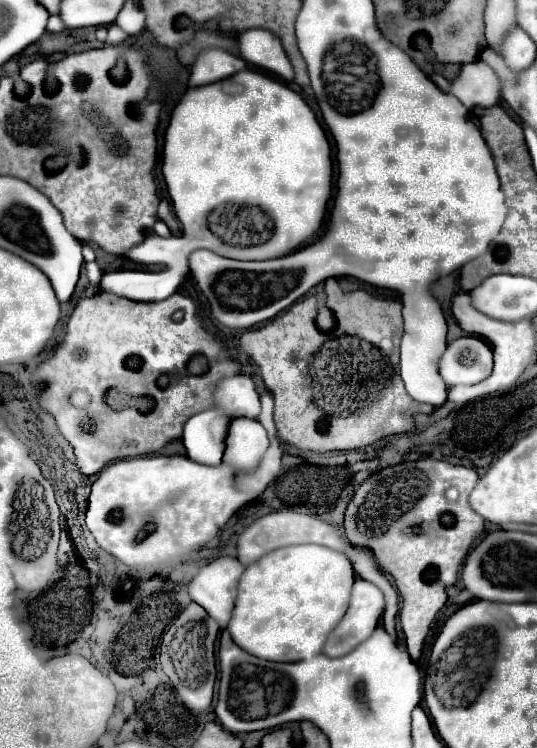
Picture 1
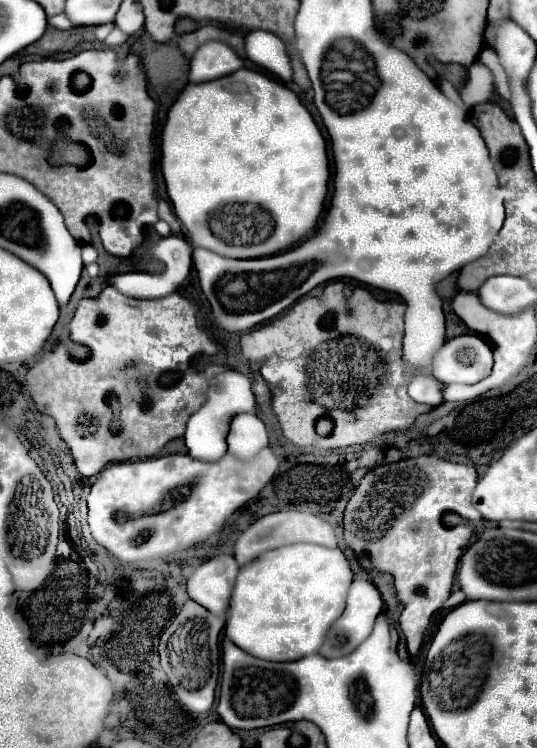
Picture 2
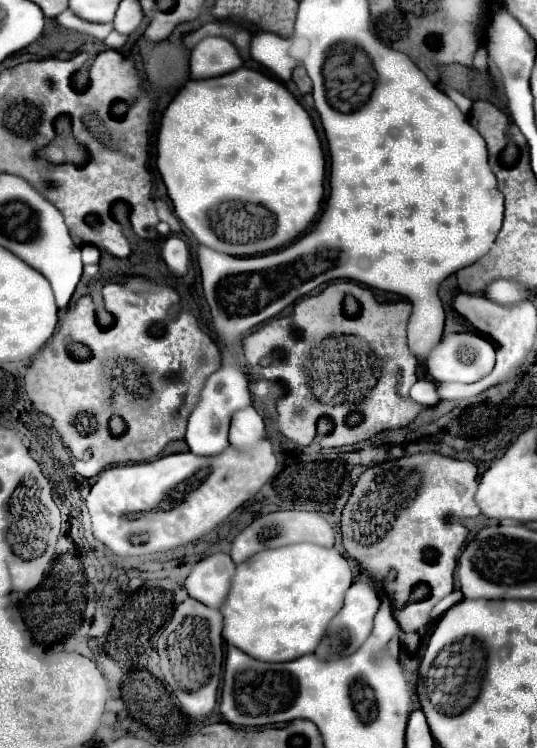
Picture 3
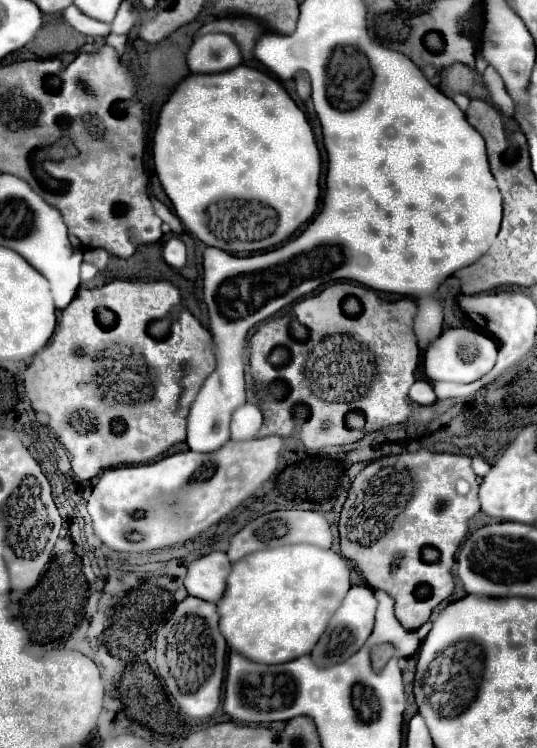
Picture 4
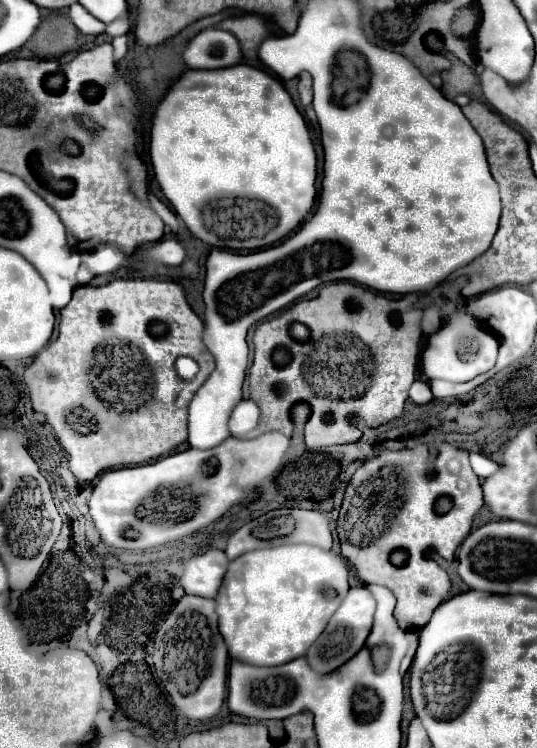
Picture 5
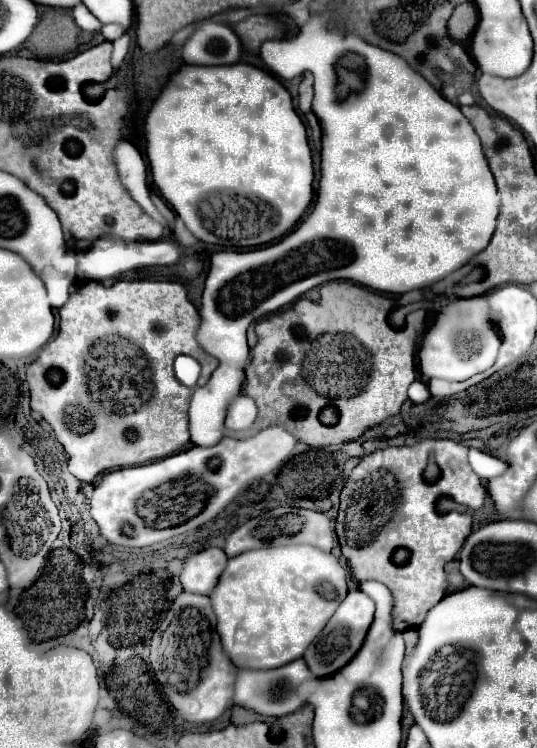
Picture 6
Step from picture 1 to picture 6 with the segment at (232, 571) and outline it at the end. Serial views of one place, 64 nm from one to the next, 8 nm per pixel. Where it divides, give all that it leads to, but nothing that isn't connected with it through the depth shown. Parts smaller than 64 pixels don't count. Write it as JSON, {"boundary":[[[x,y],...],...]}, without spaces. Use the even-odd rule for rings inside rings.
{"boundary":[[[206,548],[202,552],[192,554],[184,562],[184,568],[180,572],[180,582],[184,590],[196,594],[212,592],[212,584],[216,584],[226,562],[228,556],[222,548]]]}

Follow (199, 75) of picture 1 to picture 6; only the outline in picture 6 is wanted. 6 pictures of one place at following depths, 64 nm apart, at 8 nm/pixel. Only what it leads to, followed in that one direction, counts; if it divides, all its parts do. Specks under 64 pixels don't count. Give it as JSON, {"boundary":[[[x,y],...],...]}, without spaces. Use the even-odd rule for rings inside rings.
{"boundary":[[[204,20],[182,48],[184,62],[200,66],[236,64],[240,60],[240,52],[242,48],[236,32],[214,20]]]}

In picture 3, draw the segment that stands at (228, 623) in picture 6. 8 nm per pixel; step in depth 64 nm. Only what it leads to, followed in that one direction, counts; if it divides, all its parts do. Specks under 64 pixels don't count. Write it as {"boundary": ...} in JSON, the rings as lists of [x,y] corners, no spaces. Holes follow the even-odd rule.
{"boundary":[[[290,544],[274,550],[262,550],[236,566],[232,588],[220,608],[224,616],[222,636],[228,644],[248,652],[248,656],[264,662],[288,662],[304,654],[312,654],[328,622],[342,608],[346,590],[352,584],[352,570],[348,560],[336,548],[322,548],[316,544]]]}

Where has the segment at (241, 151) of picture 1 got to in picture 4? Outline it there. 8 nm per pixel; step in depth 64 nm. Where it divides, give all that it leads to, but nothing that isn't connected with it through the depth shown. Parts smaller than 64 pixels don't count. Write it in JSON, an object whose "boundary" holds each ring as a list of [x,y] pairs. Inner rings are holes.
{"boundary":[[[244,64],[212,76],[196,74],[196,88],[184,88],[184,82],[180,82],[160,108],[152,156],[158,180],[176,215],[206,246],[226,252],[268,250],[308,222],[318,206],[320,154],[304,112],[276,78]],[[236,194],[252,194],[254,198],[236,200]]]}

